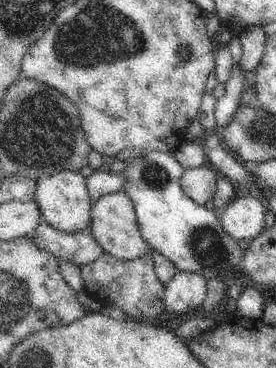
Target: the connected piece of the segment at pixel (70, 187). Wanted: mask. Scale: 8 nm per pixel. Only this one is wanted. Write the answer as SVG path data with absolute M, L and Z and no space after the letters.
M79 170L55 173L37 180L35 190L29 198L38 204L42 219L57 230L72 233L88 228L91 222L93 201L90 199L85 183L85 177Z

